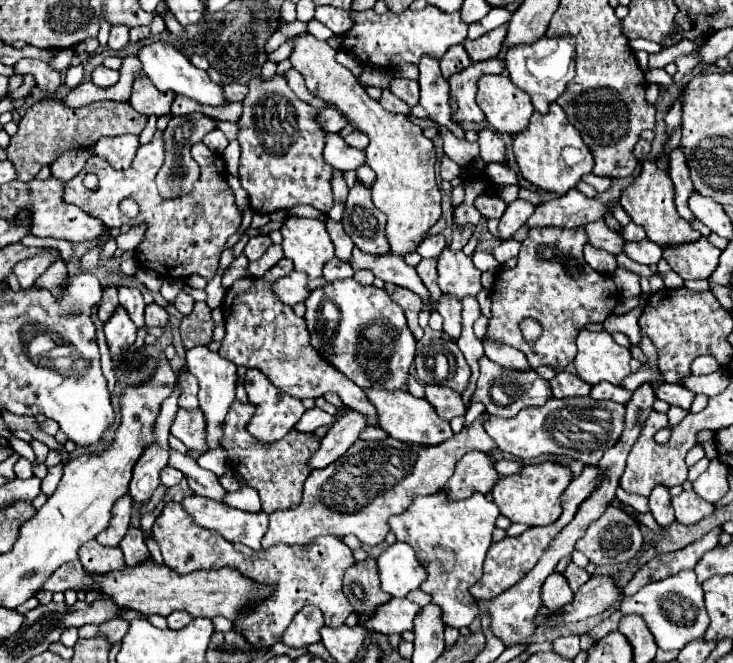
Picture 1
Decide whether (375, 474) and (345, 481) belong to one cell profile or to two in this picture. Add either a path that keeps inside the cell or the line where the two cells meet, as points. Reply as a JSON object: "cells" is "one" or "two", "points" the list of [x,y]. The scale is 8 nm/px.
{"cells":"one","points":[[351,481]]}

